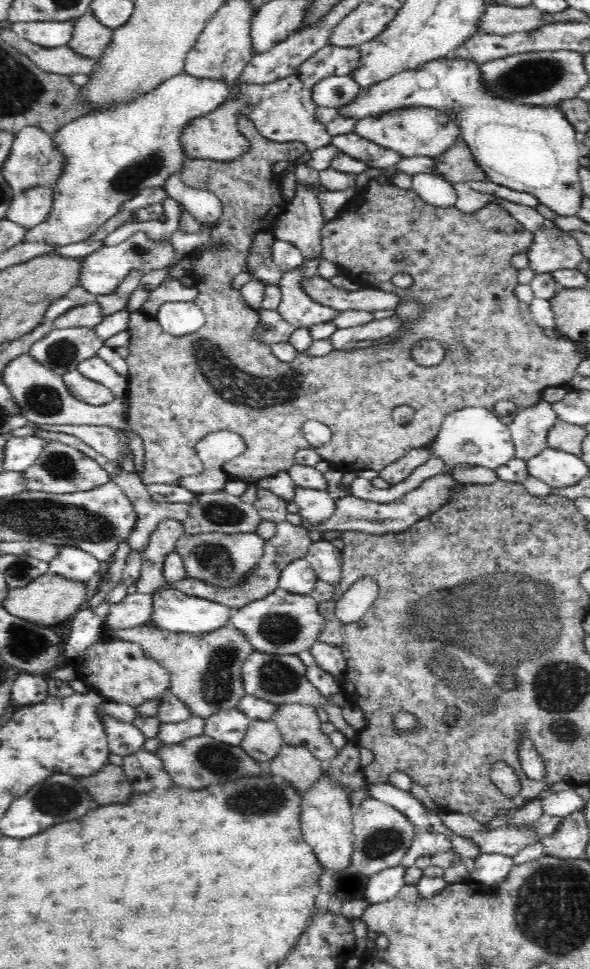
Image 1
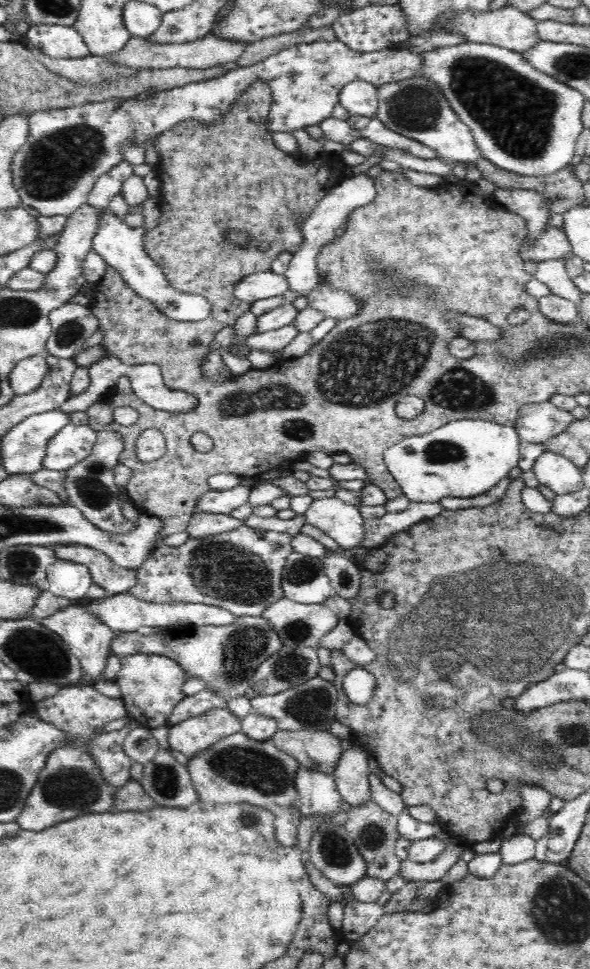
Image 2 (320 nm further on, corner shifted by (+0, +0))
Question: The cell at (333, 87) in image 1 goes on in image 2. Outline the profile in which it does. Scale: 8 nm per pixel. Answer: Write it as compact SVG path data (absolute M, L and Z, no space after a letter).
M361 80L349 82L340 91L339 103L346 108L350 116L374 118L379 107L377 87L371 82Z

